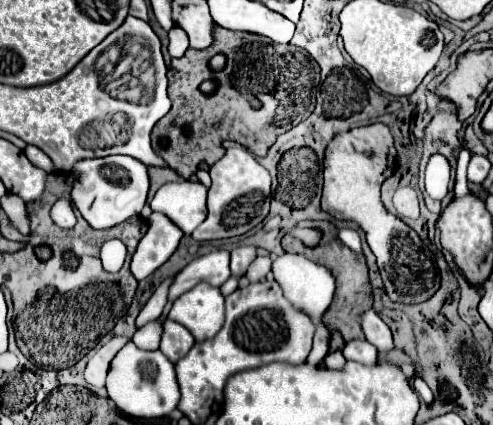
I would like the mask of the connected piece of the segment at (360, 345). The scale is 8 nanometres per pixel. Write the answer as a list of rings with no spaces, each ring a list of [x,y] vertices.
[[[353,341],[353,343],[345,345],[345,359],[357,361],[361,365],[375,365],[377,349],[369,341]]]

